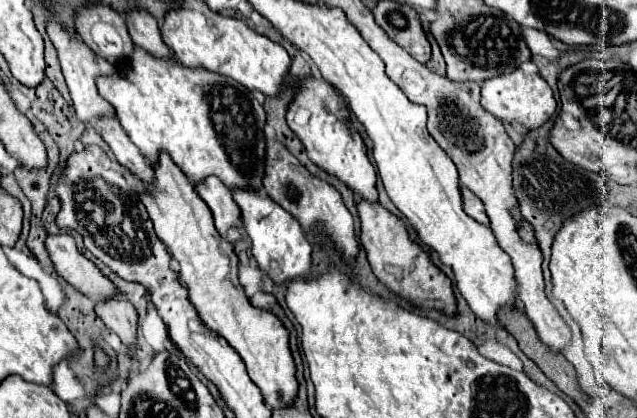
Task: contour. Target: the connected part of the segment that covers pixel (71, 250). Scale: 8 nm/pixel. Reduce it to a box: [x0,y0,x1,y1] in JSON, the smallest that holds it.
[45,234,119,300]

